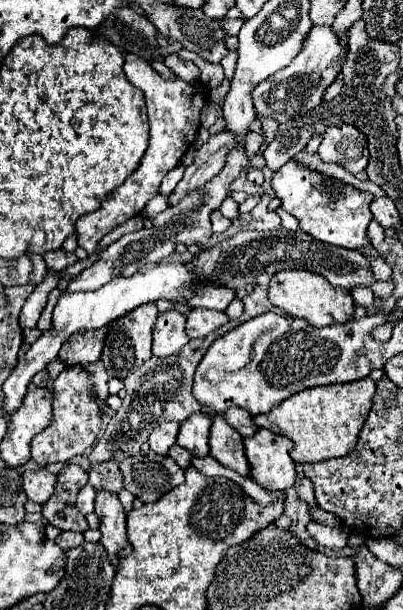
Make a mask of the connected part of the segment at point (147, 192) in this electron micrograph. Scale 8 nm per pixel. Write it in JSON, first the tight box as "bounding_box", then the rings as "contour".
{"bounding_box":[75,55,205,255],"contour":[[[125,55],[125,75],[127,79],[143,91],[145,95],[145,103],[147,103],[147,117],[149,117],[149,147],[141,159],[141,165],[137,167],[137,171],[133,171],[125,183],[121,187],[117,187],[113,193],[107,195],[107,199],[101,203],[101,207],[93,213],[83,215],[81,219],[77,219],[75,223],[75,235],[77,235],[77,243],[79,247],[83,247],[89,255],[97,253],[99,241],[111,231],[115,229],[119,223],[125,223],[127,219],[139,215],[145,207],[145,203],[149,199],[153,199],[159,193],[159,185],[161,179],[181,163],[181,157],[185,155],[185,151],[191,147],[191,141],[187,137],[187,133],[197,133],[199,129],[199,113],[203,109],[205,103],[205,91],[203,91],[203,83],[187,83],[181,81],[179,77],[173,81],[163,79],[147,61],[135,57],[135,55]]]}

